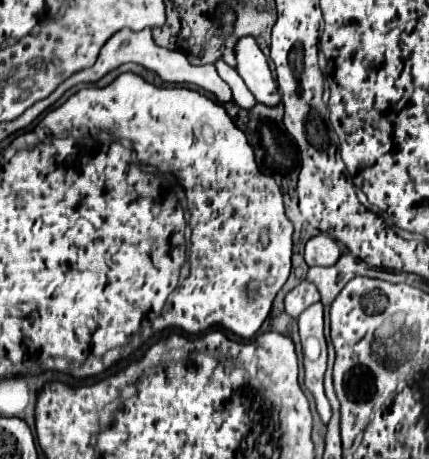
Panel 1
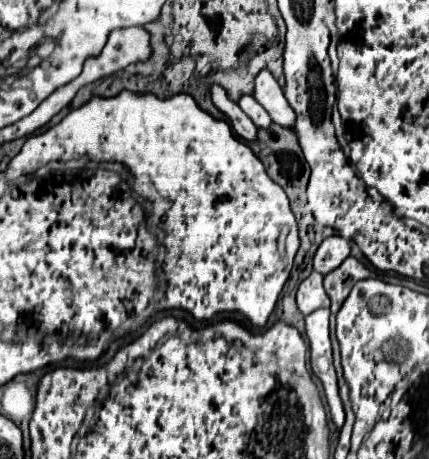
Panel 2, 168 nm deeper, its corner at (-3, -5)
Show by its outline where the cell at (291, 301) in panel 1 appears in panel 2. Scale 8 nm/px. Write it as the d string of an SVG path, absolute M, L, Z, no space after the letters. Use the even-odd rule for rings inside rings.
M311 272L297 290L297 306L307 316L313 310L329 308L329 296L323 288L323 274Z

